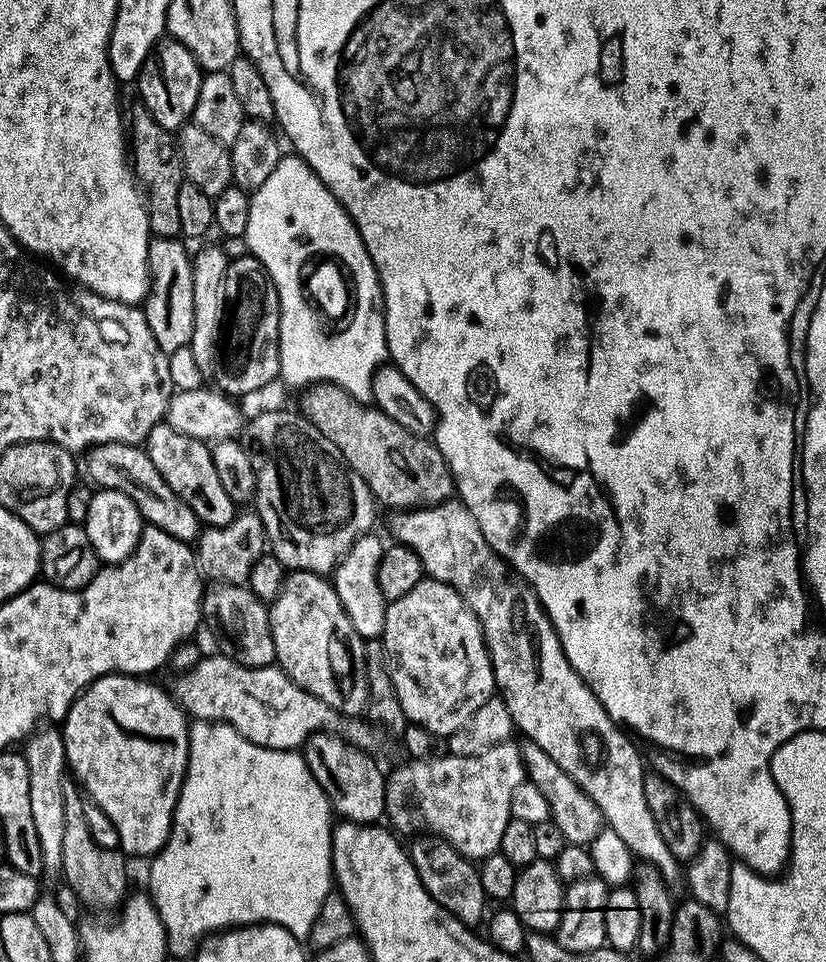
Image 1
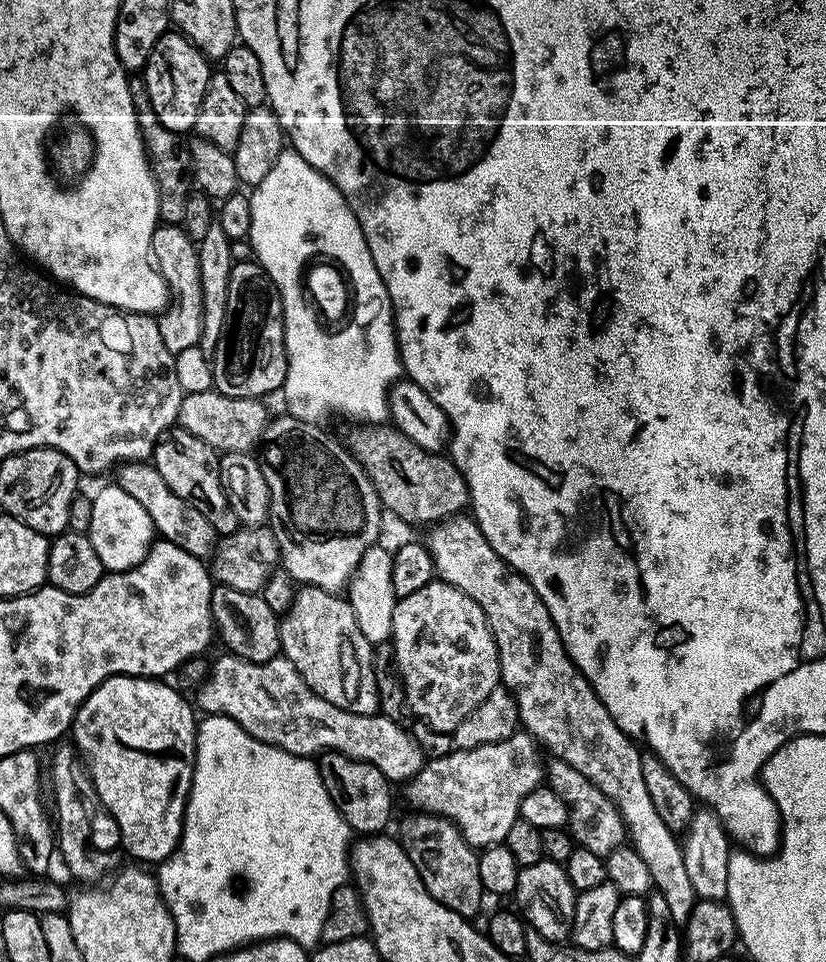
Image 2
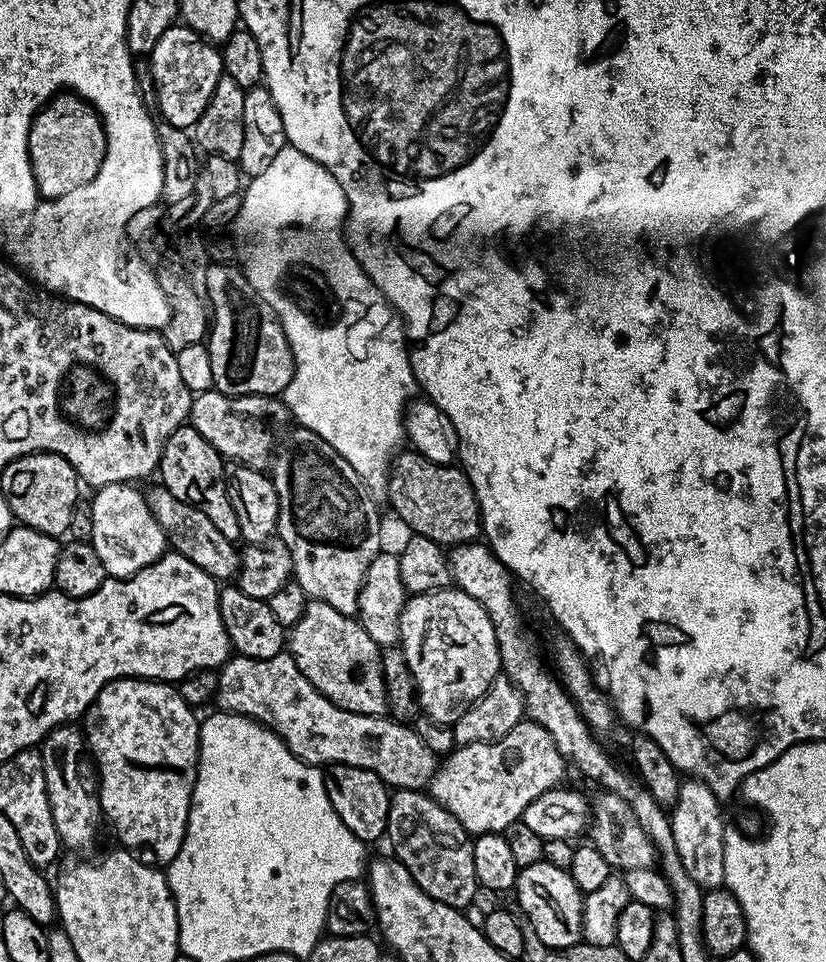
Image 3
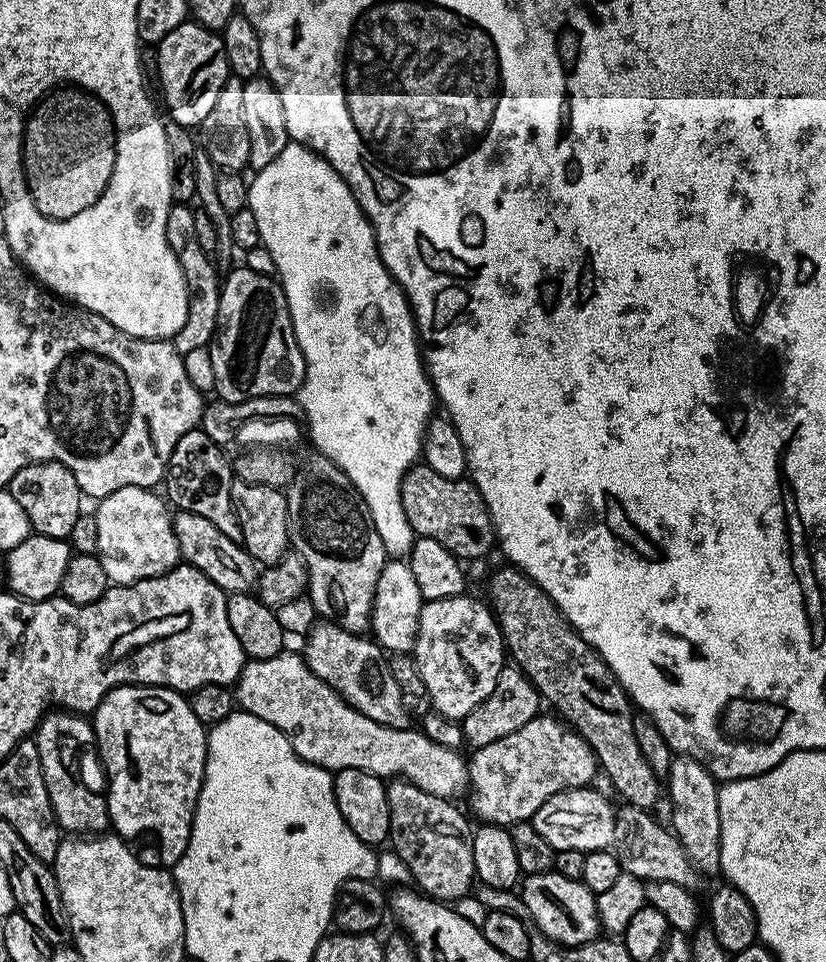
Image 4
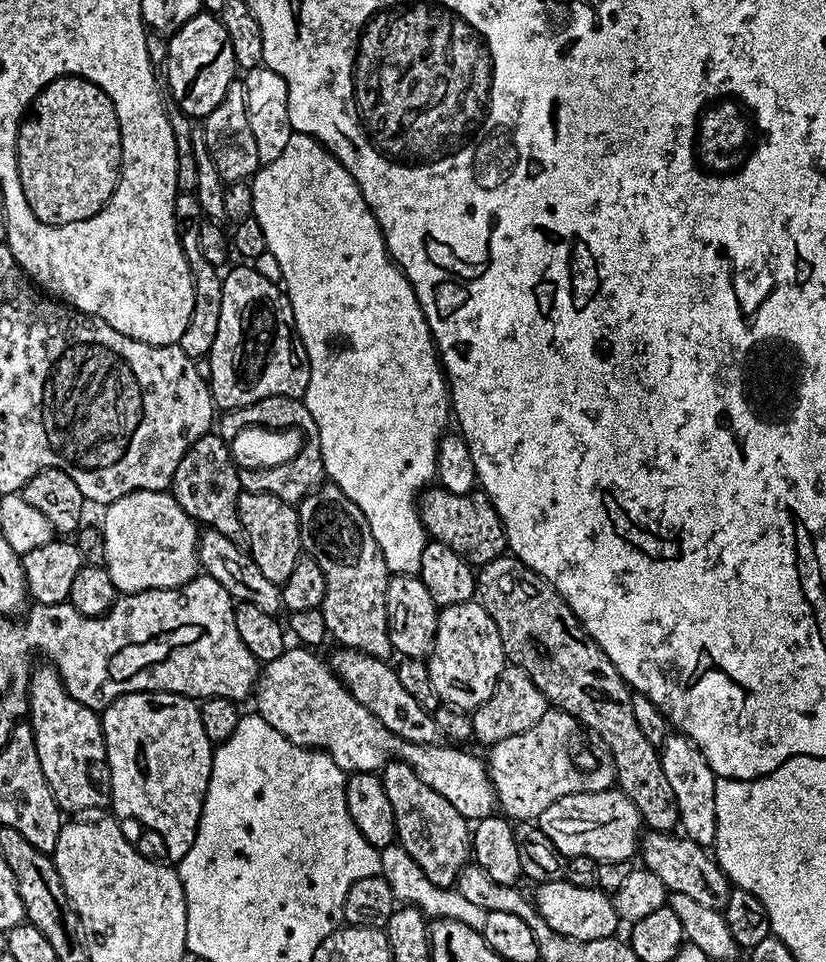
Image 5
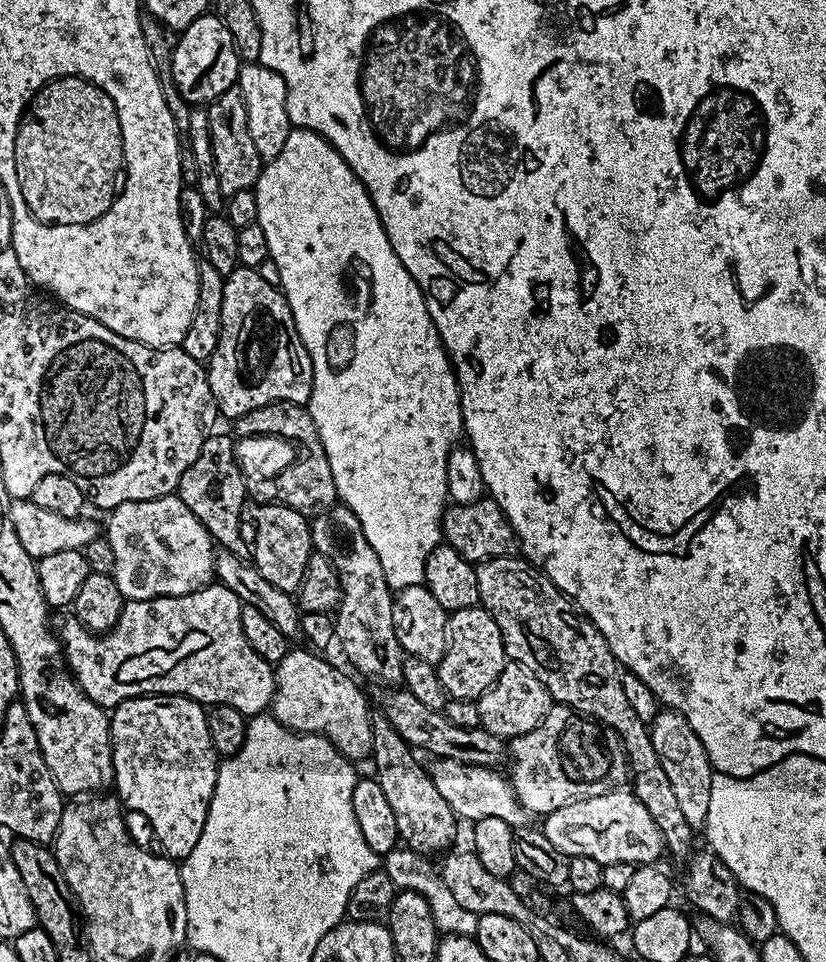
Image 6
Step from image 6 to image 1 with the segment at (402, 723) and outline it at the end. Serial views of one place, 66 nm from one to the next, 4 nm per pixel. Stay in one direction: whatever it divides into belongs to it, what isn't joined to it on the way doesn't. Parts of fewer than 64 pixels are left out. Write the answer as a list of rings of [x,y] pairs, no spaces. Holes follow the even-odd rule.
[[[289,571],[284,577],[284,585],[278,594],[278,598],[271,601],[268,617],[270,618],[272,637],[274,638],[274,650],[276,651],[275,663],[278,667],[280,667],[295,684],[302,686],[302,690],[306,690],[310,694],[314,694],[314,698],[326,702],[326,706],[338,710],[343,716],[349,718],[359,717],[368,706],[368,679],[366,678],[366,662],[364,661],[364,641],[361,640],[358,633],[354,630],[354,626],[350,626],[350,618],[338,598],[336,587],[333,586],[331,579],[325,578],[318,572]]]

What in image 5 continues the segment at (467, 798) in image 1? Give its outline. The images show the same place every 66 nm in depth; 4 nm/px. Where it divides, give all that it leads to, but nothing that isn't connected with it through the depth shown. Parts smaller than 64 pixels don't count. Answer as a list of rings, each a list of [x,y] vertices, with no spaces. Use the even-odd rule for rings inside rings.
[[[550,710],[538,718],[530,730],[522,730],[522,734],[514,734],[514,738],[502,738],[502,742],[491,745],[489,752],[492,753],[486,756],[486,767],[499,811],[516,822],[539,821],[542,810],[558,802],[558,798],[572,792],[606,792],[616,782],[616,767],[603,740],[593,739],[573,716],[559,710]]]

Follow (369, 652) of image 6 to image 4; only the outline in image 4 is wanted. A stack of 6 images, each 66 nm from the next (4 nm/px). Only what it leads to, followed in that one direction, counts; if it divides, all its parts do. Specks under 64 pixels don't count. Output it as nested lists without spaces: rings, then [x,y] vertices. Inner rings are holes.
[[[319,454],[300,464],[286,488],[288,543],[308,567],[307,595],[325,621],[364,634],[372,626],[372,603],[378,576],[386,563],[384,543],[364,499],[330,458]]]

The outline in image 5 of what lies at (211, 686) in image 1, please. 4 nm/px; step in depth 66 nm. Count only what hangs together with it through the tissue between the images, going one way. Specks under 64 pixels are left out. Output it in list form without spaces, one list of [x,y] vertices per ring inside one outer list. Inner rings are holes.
[[[304,646],[295,647],[285,647],[278,658],[263,665],[254,689],[255,711],[266,722],[270,722],[270,726],[274,726],[278,734],[282,734],[291,744],[301,744],[304,748],[324,751],[327,756],[334,758],[336,765],[345,774],[379,773],[390,760],[406,762],[412,767],[414,774],[418,774],[418,778],[422,778],[422,782],[430,786],[430,790],[438,790],[438,794],[442,794],[442,798],[446,798],[446,802],[450,802],[450,806],[454,806],[454,810],[458,810],[458,814],[462,814],[469,822],[481,820],[497,811],[496,792],[492,788],[492,780],[488,777],[485,761],[481,757],[479,760],[474,753],[463,752],[460,749],[463,747],[449,746],[444,742],[415,744],[398,738],[393,732],[386,730],[386,726],[382,726],[382,722],[378,722],[378,718],[374,718],[374,714],[370,714],[370,710],[366,710],[366,706],[362,706],[358,698],[354,698],[354,694],[350,694],[350,690],[337,678],[331,667],[316,657],[315,651]]]

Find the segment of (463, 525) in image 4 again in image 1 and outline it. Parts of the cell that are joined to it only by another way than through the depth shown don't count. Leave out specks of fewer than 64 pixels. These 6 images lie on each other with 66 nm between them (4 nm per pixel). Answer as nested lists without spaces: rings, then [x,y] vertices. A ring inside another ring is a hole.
[[[310,384],[299,396],[299,411],[318,426],[318,430],[338,446],[338,450],[342,450],[342,458],[350,462],[352,469],[363,478],[373,497],[383,507],[385,504],[388,508],[396,508],[392,510],[430,508],[453,499],[452,471],[429,437],[414,434],[406,430],[406,426],[398,426],[398,422],[394,422],[394,418],[387,416],[381,408],[355,400],[337,384]]]

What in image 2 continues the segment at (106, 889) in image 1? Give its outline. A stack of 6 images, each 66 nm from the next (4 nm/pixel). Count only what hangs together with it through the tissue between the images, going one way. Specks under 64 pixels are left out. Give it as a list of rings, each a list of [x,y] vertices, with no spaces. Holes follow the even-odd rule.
[[[60,742],[52,750],[52,800],[56,803],[54,831],[58,841],[59,859],[64,859],[64,864],[74,879],[84,880],[80,882],[88,886],[99,885],[117,871],[116,856],[112,852],[103,852],[102,849],[92,845],[92,816],[88,813],[83,798],[80,797],[80,784],[76,781],[75,770],[72,769],[78,764],[75,747],[71,743]]]

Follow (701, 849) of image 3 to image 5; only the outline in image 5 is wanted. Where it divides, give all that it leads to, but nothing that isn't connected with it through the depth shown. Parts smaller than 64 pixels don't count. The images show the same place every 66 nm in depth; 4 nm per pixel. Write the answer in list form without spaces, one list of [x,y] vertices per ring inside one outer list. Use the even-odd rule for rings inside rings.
[[[669,734],[659,749],[662,771],[674,790],[674,802],[680,815],[679,827],[683,835],[696,844],[712,846],[716,843],[716,815],[714,814],[714,790],[718,777],[712,773],[706,758],[692,745],[683,734]]]

